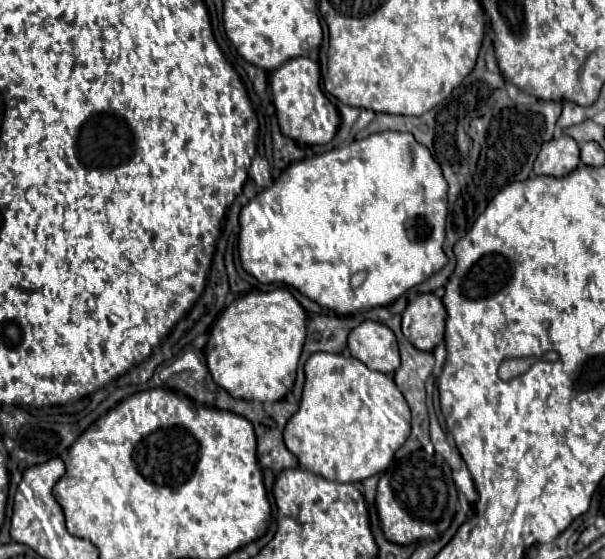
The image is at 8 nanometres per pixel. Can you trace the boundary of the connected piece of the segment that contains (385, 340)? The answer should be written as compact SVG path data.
M362 321L354 327L348 335L348 349L368 369L380 373L394 373L400 365L396 337L378 321Z

